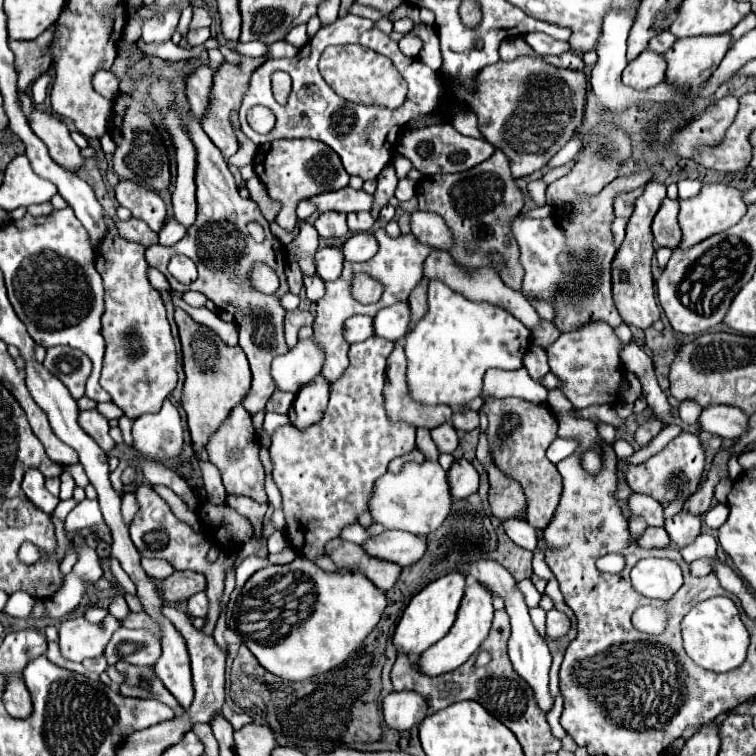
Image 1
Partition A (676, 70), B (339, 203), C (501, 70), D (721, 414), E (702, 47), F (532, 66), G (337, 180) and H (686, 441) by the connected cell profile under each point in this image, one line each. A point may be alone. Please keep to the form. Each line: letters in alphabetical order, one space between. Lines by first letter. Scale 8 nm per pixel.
A E
B
C F
D
G
H

